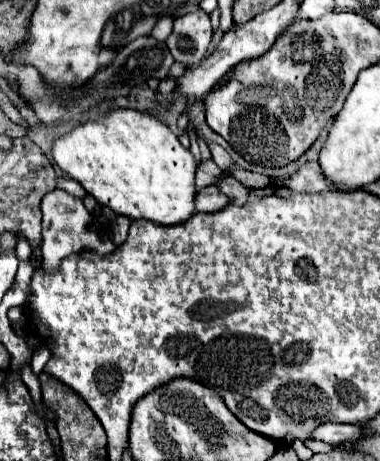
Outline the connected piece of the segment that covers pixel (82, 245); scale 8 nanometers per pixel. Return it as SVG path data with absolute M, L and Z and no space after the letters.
M59 188L45 194L41 200L42 211L42 236L43 236L43 264L41 270L45 274L53 274L59 270L59 264L63 258L81 252L81 250L93 250L101 256L115 250L115 244L105 238L93 224L93 216L85 210L83 200L63 192Z

